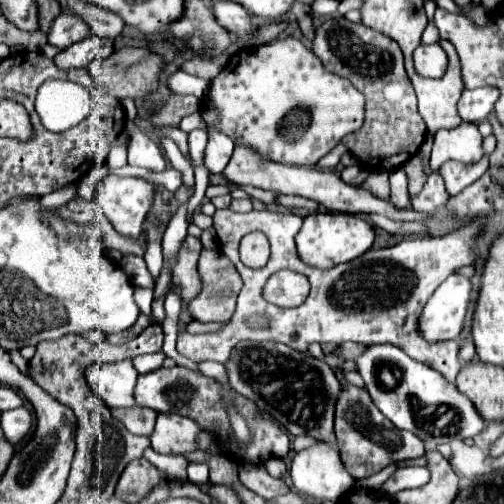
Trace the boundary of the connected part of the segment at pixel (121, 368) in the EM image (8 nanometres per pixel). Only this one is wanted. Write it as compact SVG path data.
M124 359L120 363L96 363L86 371L88 385L92 387L94 393L98 393L104 399L104 403L110 409L132 409L132 407L136 407L136 401L134 401L136 377L138 377L138 373L136 373L130 359Z

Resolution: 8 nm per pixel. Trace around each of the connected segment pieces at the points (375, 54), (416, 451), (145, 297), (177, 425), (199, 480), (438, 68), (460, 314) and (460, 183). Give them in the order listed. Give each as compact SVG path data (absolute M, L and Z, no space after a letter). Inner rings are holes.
M338 17L324 21L316 29L312 51L328 71L346 77L366 95L364 127L342 139L358 163L366 171L390 171L412 159L426 137L426 123L418 113L416 93L406 75L400 47L390 37L372 31L362 23L350 23L344 17Z
M346 385L344 393L340 393L340 399L336 401L334 431L336 431L340 455L344 459L344 467L354 479L370 477L382 471L384 467L388 467L390 463L422 457L426 453L424 443L416 439L416 435L392 427L392 423L388 423L388 419L380 415L380 411L374 407L366 389L362 389L362 393L350 393L348 389L354 391L356 387Z
M136 287L136 303L140 305L140 311L150 317L152 325L158 325L158 319L152 315L152 309L150 309L150 305L152 305L152 289L138 289Z
M160 413L154 427L154 451L164 455L188 455L200 449L198 435L202 429L192 419L178 413Z
M190 463L188 465L188 481L196 483L196 485L204 485L208 483L208 465L206 463Z
M436 43L420 45L414 51L414 65L416 65L416 71L420 75L440 79L446 73L448 59L446 59L446 53L444 53L444 49L440 45L436 45Z
M458 273L450 275L434 291L420 315L420 329L426 341L438 343L460 337L470 303L470 293L470 279Z
M482 157L478 163L472 163L468 167L458 161L448 161L438 171L446 183L446 191L450 195L458 195L468 185L478 181L486 173L486 169L488 169L488 157Z

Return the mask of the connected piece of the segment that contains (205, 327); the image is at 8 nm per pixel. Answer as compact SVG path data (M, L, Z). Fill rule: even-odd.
M192 321L186 326L186 331L191 334L203 334L220 330L225 324L208 322L202 323L199 321Z

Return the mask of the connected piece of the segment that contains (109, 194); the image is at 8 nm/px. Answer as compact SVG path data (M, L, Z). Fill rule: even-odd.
M106 175L96 189L94 201L120 235L138 239L144 231L142 223L148 213L148 197L152 197L152 185L146 179Z

